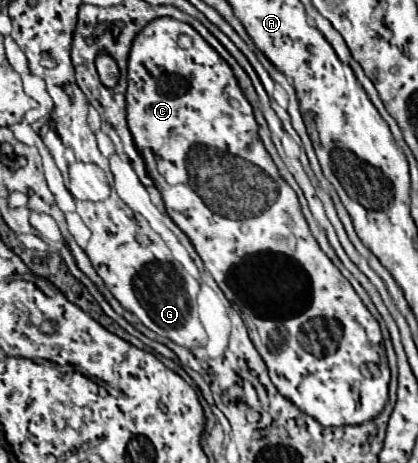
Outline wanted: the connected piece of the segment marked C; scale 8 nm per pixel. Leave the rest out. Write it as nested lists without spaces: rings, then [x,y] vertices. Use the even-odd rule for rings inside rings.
[[[174,18],[152,20],[136,34],[130,48],[126,112],[136,148],[140,152],[148,148],[154,152],[154,182],[162,192],[168,216],[190,238],[206,270],[240,312],[248,336],[266,362],[276,390],[326,428],[356,426],[376,418],[388,402],[390,382],[380,326],[362,304],[352,284],[340,274],[310,234],[298,196],[280,176],[266,152],[258,136],[252,106],[244,98],[226,60],[192,26]],[[234,184],[242,188],[234,190]]]

